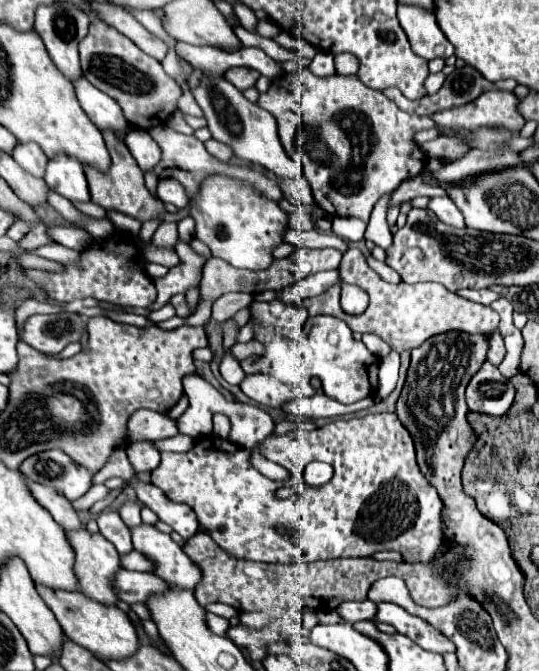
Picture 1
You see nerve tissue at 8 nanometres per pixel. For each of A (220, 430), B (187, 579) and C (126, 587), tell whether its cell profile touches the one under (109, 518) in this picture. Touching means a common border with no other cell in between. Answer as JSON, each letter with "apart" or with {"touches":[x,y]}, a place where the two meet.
{"A":"apart","B":{"touches":[131,538]},"C":"apart"}

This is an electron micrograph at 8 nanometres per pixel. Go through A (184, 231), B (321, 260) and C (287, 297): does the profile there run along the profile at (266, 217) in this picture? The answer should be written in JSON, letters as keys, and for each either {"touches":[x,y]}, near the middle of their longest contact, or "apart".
{"A":{"touches":[194,224]},"B":{"touches":[241,268]},"C":"apart"}

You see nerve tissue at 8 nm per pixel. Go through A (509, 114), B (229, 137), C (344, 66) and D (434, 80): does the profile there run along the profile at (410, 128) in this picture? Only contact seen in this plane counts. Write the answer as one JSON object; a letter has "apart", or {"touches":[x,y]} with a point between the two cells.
{"A":{"touches":[467,103]},"B":{"touches":[275,123]},"C":{"touches":[345,74]},"D":{"touches":[438,89]}}

